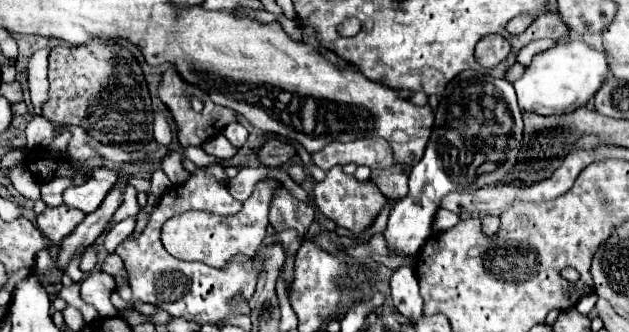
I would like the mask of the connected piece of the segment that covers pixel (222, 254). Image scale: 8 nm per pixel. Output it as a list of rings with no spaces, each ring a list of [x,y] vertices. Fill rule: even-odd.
[[[263,179],[255,185],[253,195],[245,201],[243,209],[235,217],[219,217],[207,213],[185,213],[169,219],[163,225],[163,245],[165,249],[183,261],[205,261],[211,267],[223,267],[233,255],[253,257],[257,247],[263,243],[269,227],[269,205],[273,191],[281,183],[277,179]]]

